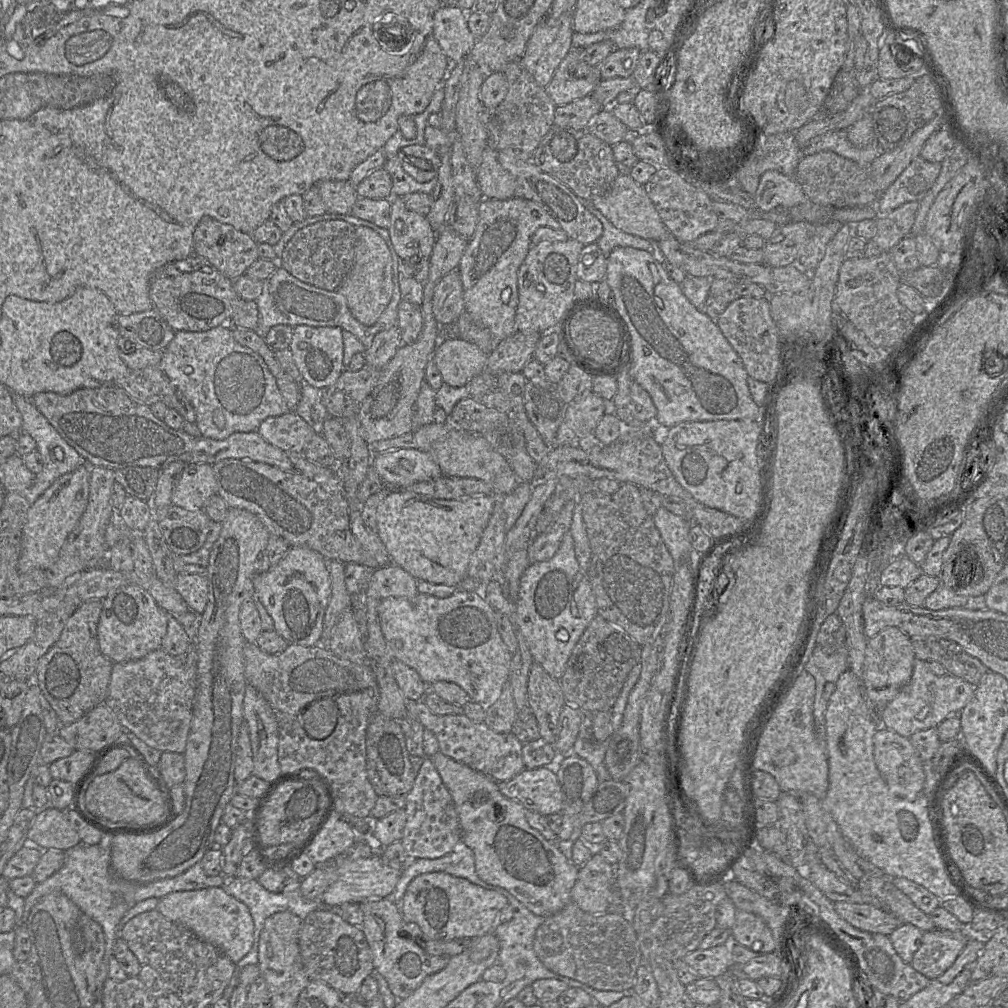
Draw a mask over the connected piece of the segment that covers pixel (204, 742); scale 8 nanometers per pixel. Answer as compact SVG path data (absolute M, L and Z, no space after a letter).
M229 508L218 540L214 543L206 577L208 580L208 602L199 617L195 629L195 647L198 656L196 695L193 705L193 717L183 753L186 776L184 780L185 807L182 813L165 828L145 835L119 834L106 837L110 851L111 866L114 873L122 879L149 883L182 874L201 861L206 851L214 846L214 833L222 822L224 809L236 794L234 771L237 759L238 734L244 721L244 696L246 690L245 659L243 650L246 640L240 627L239 614L242 604L255 597L253 578L270 569L267 554L270 537L263 523L251 512L238 508Z

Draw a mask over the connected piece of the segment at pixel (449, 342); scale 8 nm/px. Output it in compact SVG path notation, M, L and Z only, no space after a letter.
M446 339L438 343L432 359L445 384L463 387L486 370L488 355L462 339Z

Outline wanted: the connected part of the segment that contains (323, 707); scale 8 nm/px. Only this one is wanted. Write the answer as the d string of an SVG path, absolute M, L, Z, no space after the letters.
M324 697L313 701L303 714L302 726L313 739L324 740L334 731L339 709L332 697Z

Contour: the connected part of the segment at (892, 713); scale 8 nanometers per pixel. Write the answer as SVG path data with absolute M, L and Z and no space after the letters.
M915 658L909 682L880 710L882 725L910 738L917 731L937 727L950 715L959 714L973 697L976 687L950 673L937 676L926 666L926 661Z

